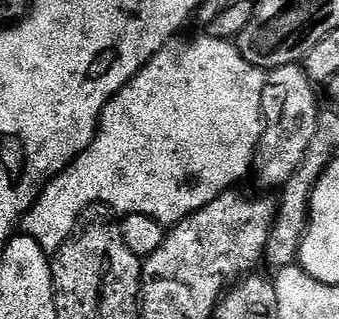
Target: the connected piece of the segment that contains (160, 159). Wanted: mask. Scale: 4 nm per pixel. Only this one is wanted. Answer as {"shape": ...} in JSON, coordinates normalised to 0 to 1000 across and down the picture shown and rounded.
{"shape":[[[599,107],[587,125],[560,125],[552,138],[504,135],[475,150],[392,245],[357,276],[339,301],[307,332],[301,367],[289,373],[289,411],[277,417],[277,439],[233,483],[189,536],[174,539],[159,561],[145,564],[133,589],[112,611],[112,630],[77,665],[65,687],[62,724],[91,740],[139,796],[156,796],[183,774],[183,762],[233,712],[254,655],[280,646],[310,646],[316,655],[339,652],[360,677],[425,671],[484,708],[528,702],[572,665],[584,665],[614,633],[625,633],[649,608],[681,599],[699,564],[735,555],[749,508],[749,473],[761,439],[773,426],[779,379],[773,370],[773,285],[785,276],[785,226],[743,207],[702,166],[699,135],[673,125],[640,125],[634,113]]]}

